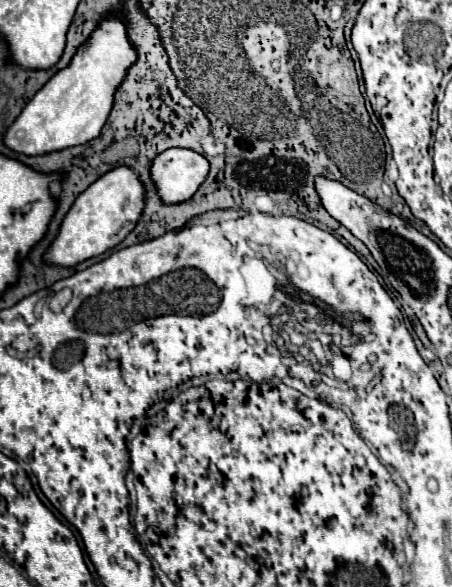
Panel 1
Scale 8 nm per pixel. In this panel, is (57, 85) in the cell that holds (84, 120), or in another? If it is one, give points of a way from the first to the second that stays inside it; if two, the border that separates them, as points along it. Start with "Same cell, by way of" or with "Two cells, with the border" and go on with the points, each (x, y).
Same cell, by way of (65, 109)

